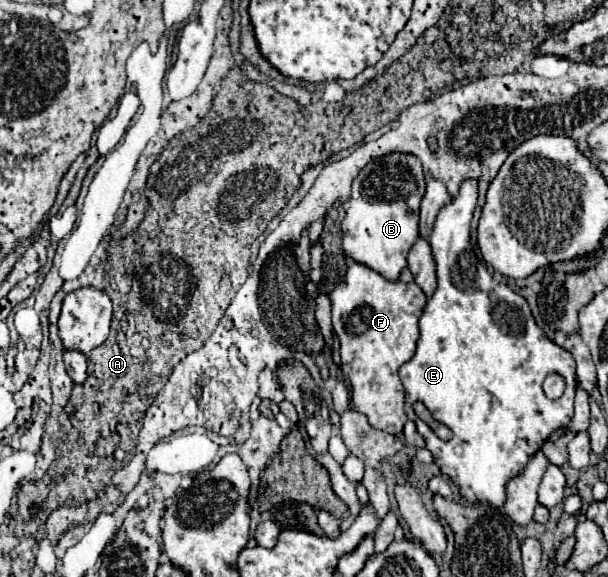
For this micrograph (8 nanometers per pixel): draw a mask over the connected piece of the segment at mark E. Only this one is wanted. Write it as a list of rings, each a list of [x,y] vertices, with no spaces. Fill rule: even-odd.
[[[474,181],[462,183],[458,197],[438,213],[434,223],[428,241],[436,261],[438,287],[420,317],[420,339],[416,355],[400,367],[400,379],[406,391],[406,415],[416,423],[416,429],[424,437],[426,449],[432,453],[434,463],[440,467],[442,475],[448,475],[458,485],[460,495],[470,505],[476,501],[486,501],[492,507],[502,507],[506,501],[508,481],[524,471],[528,459],[548,441],[552,431],[560,429],[572,419],[578,381],[572,353],[546,339],[522,295],[514,291],[498,291],[500,283],[472,251],[468,237],[472,211],[476,207],[476,187],[478,183]],[[550,373],[560,373],[566,377],[566,391],[556,401],[548,399],[542,391],[544,377]],[[414,401],[422,401],[438,423],[452,429],[454,435],[450,441],[438,439],[436,433],[432,433],[432,429],[416,417],[412,411]]]

